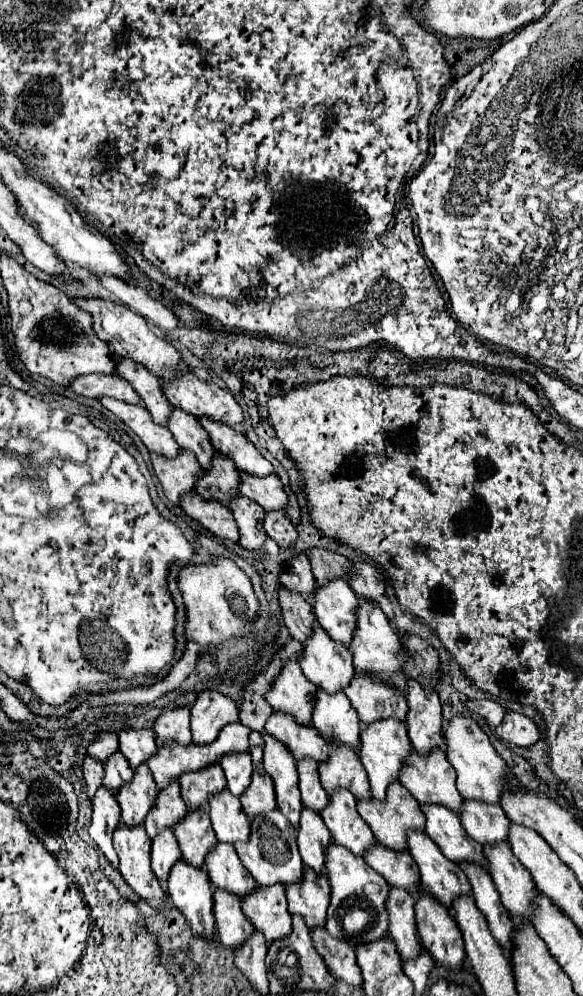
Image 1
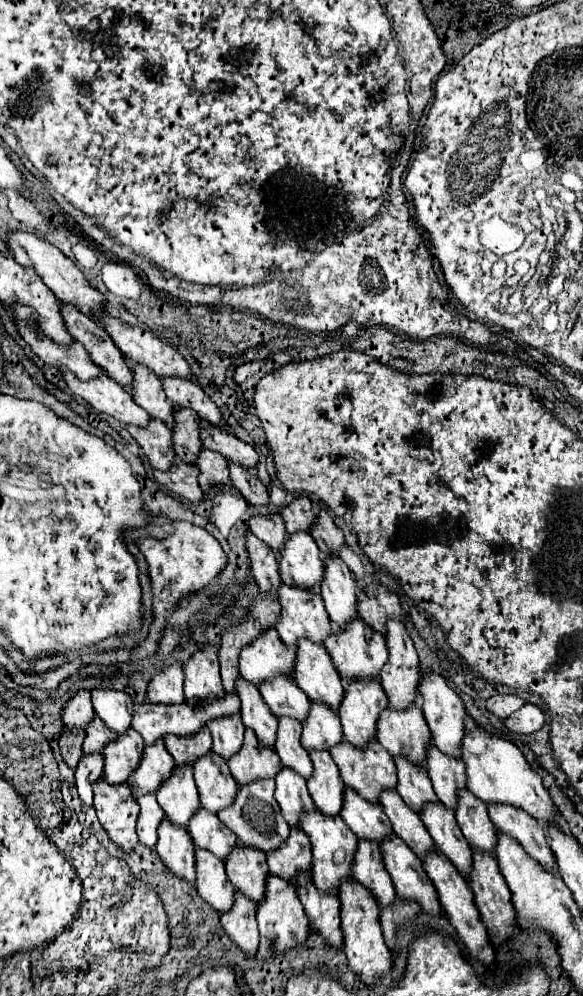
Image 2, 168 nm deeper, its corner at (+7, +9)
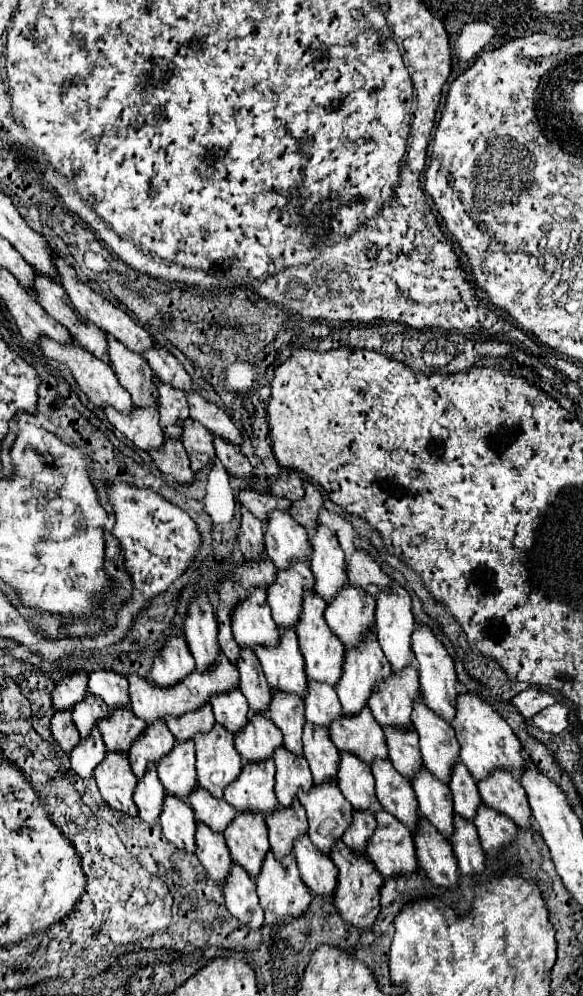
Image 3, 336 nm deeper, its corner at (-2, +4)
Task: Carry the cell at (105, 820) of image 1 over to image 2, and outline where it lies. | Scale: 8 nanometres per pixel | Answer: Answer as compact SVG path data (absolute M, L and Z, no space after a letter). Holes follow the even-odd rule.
M98 752L84 754L82 760L78 762L78 768L74 770L76 788L86 806L92 806L92 798L94 798L92 784L102 776L102 770L104 770L104 758Z

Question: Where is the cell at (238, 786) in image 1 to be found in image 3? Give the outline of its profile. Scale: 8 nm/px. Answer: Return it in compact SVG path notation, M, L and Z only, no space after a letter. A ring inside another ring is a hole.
M241 691L223 693L223 697L215 697L215 701L211 701L211 707L215 713L215 721L233 735L245 729L245 725L251 721L249 705Z

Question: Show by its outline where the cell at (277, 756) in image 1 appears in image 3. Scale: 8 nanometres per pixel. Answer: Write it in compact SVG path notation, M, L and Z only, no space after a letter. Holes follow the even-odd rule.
M241 649L241 657L239 657L239 689L241 693L247 697L251 713L257 715L265 715L271 707L271 699L273 699L273 691L265 681L265 675L261 671L259 659L255 657L255 653L251 649Z

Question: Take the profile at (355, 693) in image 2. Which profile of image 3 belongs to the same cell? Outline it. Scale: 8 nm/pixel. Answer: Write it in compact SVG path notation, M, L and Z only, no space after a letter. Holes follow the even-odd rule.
M369 633L363 641L363 645L359 645L359 649L347 649L345 651L345 663L343 663L343 677L339 679L339 685L335 687L339 701L343 705L343 715L347 717L355 717L357 713L361 713L363 707L367 707L369 697L373 695L375 687L379 681L387 681L391 679L391 665L385 657L385 653L379 649L377 637L375 633Z

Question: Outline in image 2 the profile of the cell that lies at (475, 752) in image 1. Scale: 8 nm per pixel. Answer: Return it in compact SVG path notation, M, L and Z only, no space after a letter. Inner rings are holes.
M426 672L420 678L418 692L420 692L420 698L422 698L422 712L424 712L426 724L428 724L430 732L432 732L434 744L442 752L446 752L446 754L450 754L454 758L460 758L462 756L462 736L464 736L464 730L466 730L466 726L464 726L466 710L464 710L464 704L460 700L460 696L436 672Z

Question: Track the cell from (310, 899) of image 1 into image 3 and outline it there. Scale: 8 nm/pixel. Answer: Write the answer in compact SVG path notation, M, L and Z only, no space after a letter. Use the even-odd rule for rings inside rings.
M295 801L291 809L281 809L281 813L275 813L275 817L265 817L265 823L269 827L271 851L277 861L283 861L283 857L293 851L295 841L309 831L305 809L299 801Z

